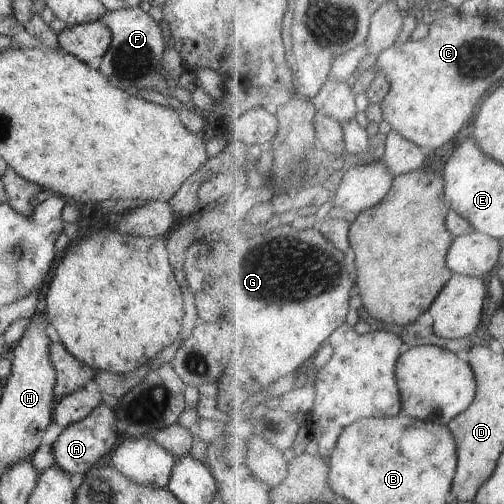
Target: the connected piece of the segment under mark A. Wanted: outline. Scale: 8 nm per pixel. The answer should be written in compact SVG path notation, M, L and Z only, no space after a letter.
M105 398L103 404L93 409L83 420L62 429L62 433L52 444L54 465L70 476L86 475L88 470L96 467L98 460L101 462L110 450L115 449L118 436L114 402Z

